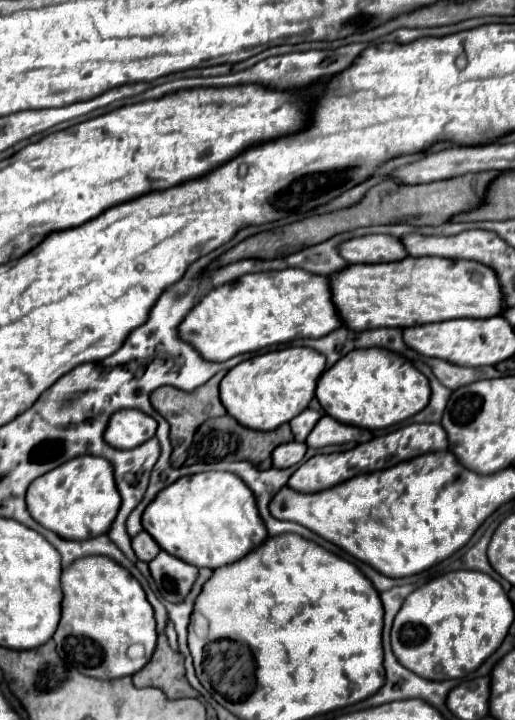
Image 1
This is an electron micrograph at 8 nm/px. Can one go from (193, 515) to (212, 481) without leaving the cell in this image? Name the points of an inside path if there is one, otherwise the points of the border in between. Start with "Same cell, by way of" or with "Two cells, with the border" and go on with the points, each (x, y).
Same cell, by way of (203, 498)

